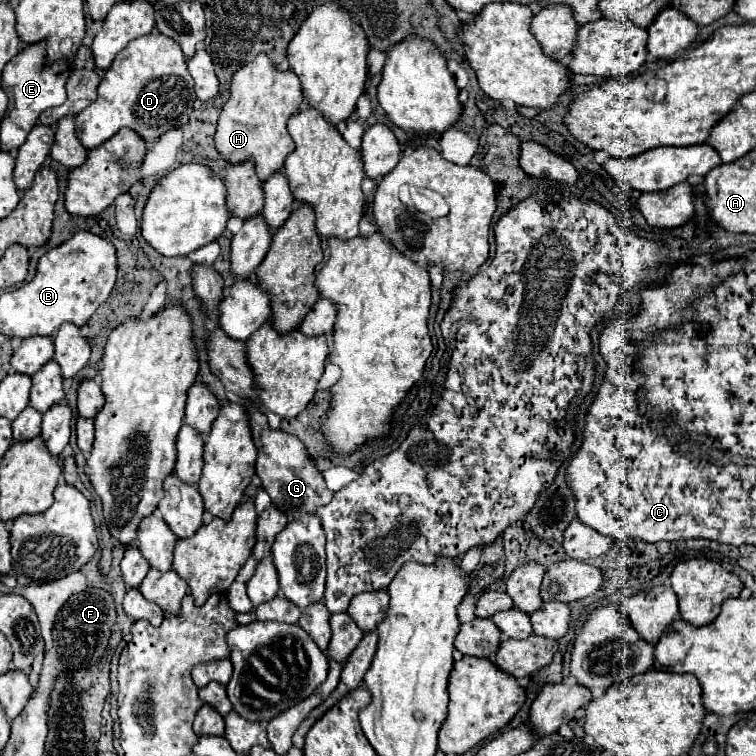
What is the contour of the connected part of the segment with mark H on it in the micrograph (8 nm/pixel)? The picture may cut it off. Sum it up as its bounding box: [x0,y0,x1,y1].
[216,55,302,183]

